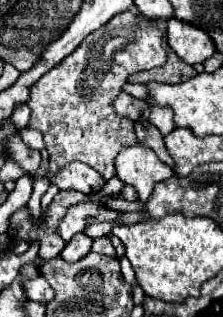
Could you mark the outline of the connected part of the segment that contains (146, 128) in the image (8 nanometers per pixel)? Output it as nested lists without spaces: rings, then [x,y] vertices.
[[[136,122],[135,132],[139,143],[153,149],[159,159],[173,169],[175,163],[164,146],[162,135],[155,126],[147,122]]]

